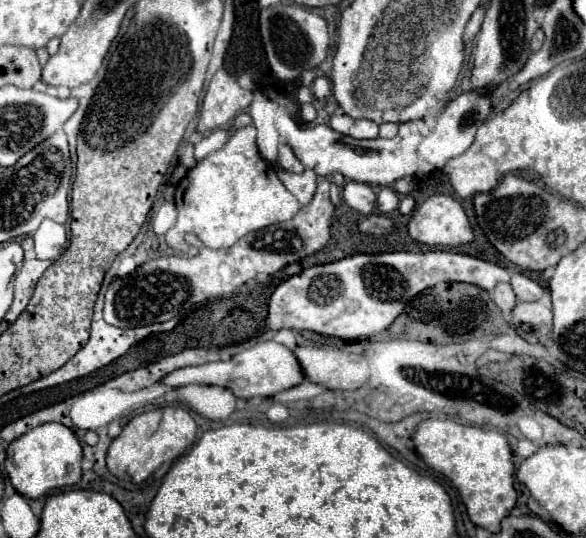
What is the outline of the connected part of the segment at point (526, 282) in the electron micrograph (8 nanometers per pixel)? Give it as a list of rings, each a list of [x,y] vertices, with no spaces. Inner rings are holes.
[[[522,273],[512,275],[512,289],[518,301],[538,301],[544,295],[544,287]]]

